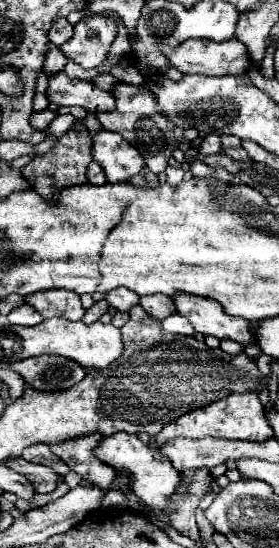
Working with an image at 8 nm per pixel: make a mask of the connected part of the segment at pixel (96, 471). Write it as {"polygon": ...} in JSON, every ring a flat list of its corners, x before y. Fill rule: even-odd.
{"polygon":[[92,433,92,435,84,435,80,439,68,439,64,443,56,443,50,449,82,479,88,479,90,483,98,485,100,489,108,489,114,481,116,471,92,455,92,447,98,443,98,437,102,437,102,435]]}

